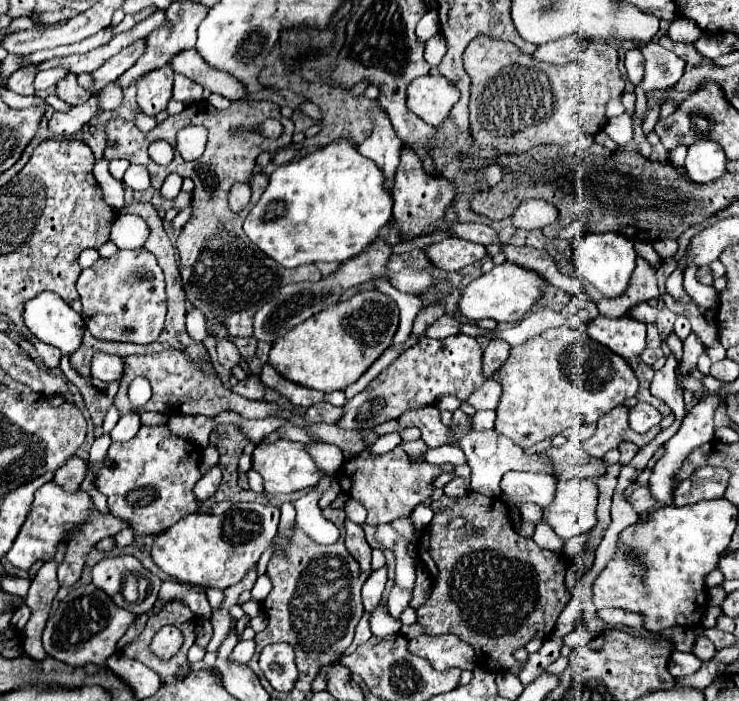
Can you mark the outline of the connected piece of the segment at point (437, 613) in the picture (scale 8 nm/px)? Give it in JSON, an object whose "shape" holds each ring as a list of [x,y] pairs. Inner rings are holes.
{"shape":[[[466,493],[462,497],[448,497],[432,501],[434,519],[422,533],[422,551],[420,557],[430,555],[434,565],[426,565],[434,583],[430,599],[416,609],[418,623],[426,627],[428,635],[452,633],[470,643],[476,651],[476,663],[488,667],[492,671],[508,671],[508,669],[524,669],[524,663],[514,657],[518,649],[524,649],[532,639],[546,639],[552,631],[558,615],[570,601],[570,593],[564,585],[566,561],[562,555],[554,551],[540,549],[530,537],[522,537],[516,533],[508,509],[500,497],[484,497],[480,493]],[[462,515],[467,525],[462,529],[446,531],[448,519]],[[471,529],[484,529],[484,535],[478,539],[460,539],[462,533]]]}

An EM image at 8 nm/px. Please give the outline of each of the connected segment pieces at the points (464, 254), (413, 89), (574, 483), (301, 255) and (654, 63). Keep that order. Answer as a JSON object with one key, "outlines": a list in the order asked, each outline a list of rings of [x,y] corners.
{"outlines":[[[[450,237],[442,243],[426,247],[426,253],[436,267],[444,271],[458,271],[466,265],[482,261],[486,257],[486,247],[460,237]]],[[[442,75],[418,77],[408,87],[408,109],[432,127],[440,127],[458,103],[458,87]]],[[[588,479],[558,481],[554,503],[546,513],[554,533],[564,541],[588,533],[596,525],[596,499],[598,487]]],[[[340,137],[314,153],[280,165],[244,221],[244,233],[268,257],[294,269],[314,261],[348,261],[362,253],[392,219],[392,193],[378,165],[360,155],[356,143]]],[[[652,41],[640,45],[638,49],[642,51],[646,63],[644,63],[644,79],[636,87],[635,115],[644,121],[644,114],[647,110],[645,93],[654,91],[654,89],[672,87],[684,73],[684,61],[676,57],[672,51]]]]}

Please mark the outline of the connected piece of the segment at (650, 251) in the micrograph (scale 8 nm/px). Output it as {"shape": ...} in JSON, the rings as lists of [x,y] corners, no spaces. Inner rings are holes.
{"shape":[[[636,243],[634,249],[636,249],[636,253],[642,255],[654,269],[660,267],[660,257],[658,257],[658,253],[654,251],[654,247],[652,247],[650,243]]]}

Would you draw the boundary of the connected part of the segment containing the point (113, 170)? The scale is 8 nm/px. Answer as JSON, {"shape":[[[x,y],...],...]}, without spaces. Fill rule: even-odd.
{"shape":[[[114,159],[109,163],[109,172],[116,180],[122,180],[130,163],[125,159]]]}

